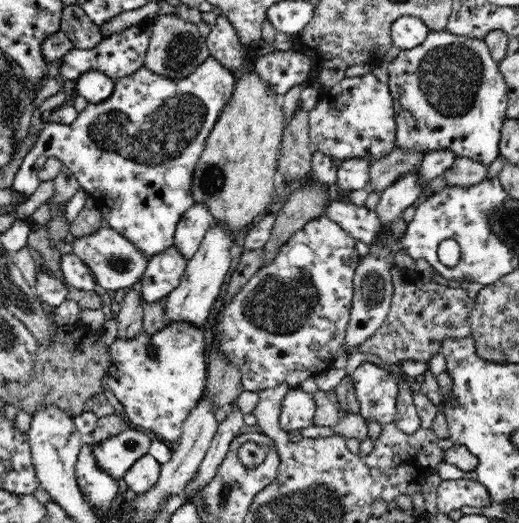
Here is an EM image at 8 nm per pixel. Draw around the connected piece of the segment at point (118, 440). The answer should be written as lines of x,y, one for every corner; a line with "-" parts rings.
133,427
92,445
92,457
102,472
118,481
134,463
149,454
152,442
150,434

